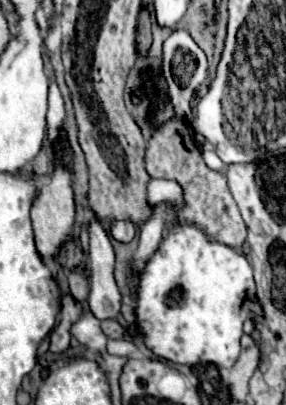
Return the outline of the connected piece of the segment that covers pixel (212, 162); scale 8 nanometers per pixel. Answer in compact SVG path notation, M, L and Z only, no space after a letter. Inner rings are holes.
M204 150L202 154L204 154L204 162L206 162L206 166L208 166L210 170L224 172L224 166L226 166L226 164L218 158L218 154L216 154L216 152L212 152L212 150Z

